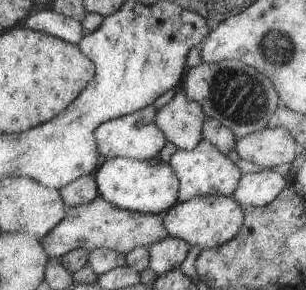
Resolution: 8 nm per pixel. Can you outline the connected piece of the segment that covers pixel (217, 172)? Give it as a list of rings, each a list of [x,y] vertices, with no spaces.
[[[199,140],[199,143],[190,150],[176,149],[169,157],[168,164],[177,176],[178,194],[177,202],[184,202],[195,196],[231,196],[242,176],[239,169],[224,153],[221,153],[207,140]]]

